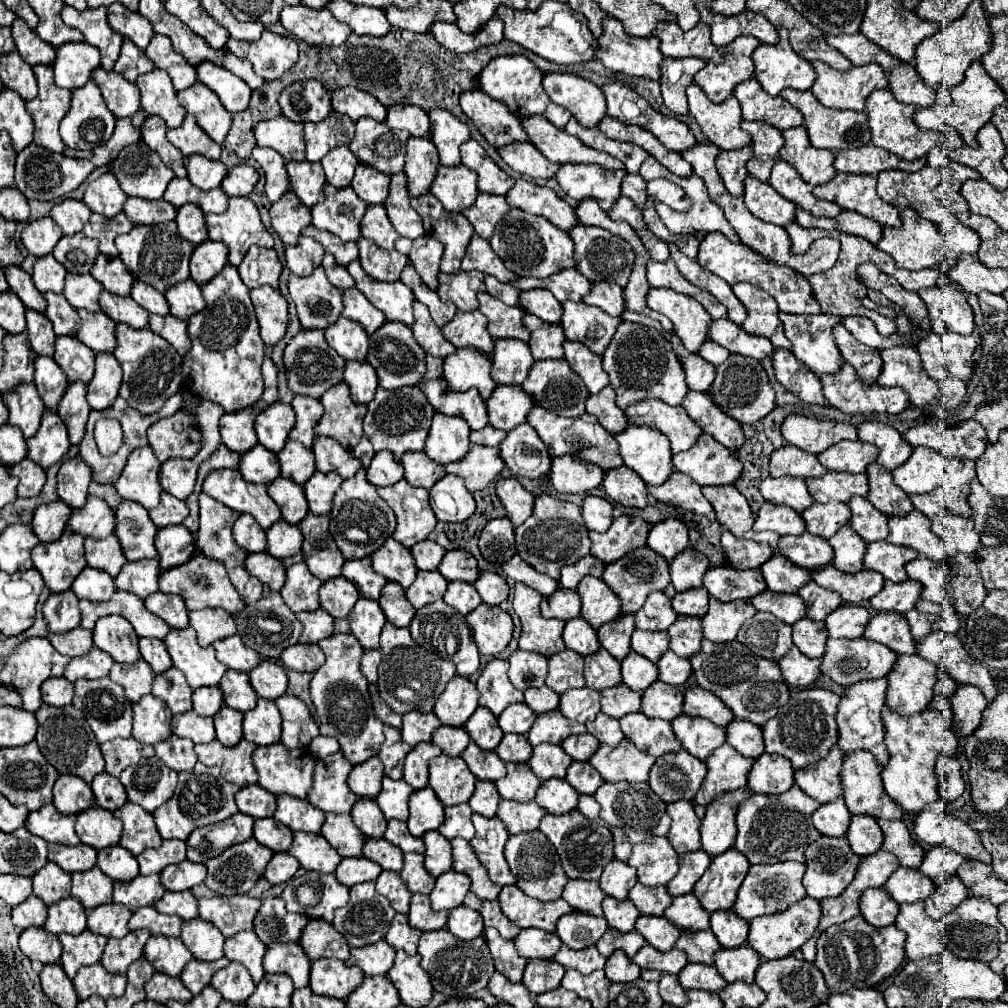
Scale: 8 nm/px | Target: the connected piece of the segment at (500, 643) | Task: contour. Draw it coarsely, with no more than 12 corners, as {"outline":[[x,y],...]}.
{"outline":[[480,603],[466,621],[480,655],[498,657],[512,639],[512,617]]}

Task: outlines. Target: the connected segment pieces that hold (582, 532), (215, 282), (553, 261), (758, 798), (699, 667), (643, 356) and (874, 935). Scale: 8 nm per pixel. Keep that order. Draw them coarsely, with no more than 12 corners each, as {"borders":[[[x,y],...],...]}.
{"borders":[[[536,497],[516,551],[558,579],[590,553],[580,507]],[[238,269],[202,285],[184,389],[258,401],[266,355]],[[510,209],[490,245],[518,277],[574,267],[574,243],[544,217]],[[792,785],[738,807],[750,863],[804,861],[820,805]],[[738,641],[690,663],[696,683],[760,727],[790,697],[778,663]],[[622,321],[602,361],[616,405],[680,405],[684,369],[664,333]],[[858,915],[822,931],[814,965],[830,993],[874,987],[906,935]]]}

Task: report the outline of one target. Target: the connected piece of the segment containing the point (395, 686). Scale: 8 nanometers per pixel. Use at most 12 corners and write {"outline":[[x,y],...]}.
{"outline":[[408,627],[380,635],[380,697],[400,715],[434,709],[454,663]]}

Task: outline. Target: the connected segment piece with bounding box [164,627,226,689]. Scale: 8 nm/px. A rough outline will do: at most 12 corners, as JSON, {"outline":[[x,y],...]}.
{"outline":[[170,629],[166,649],[192,689],[218,685],[226,667],[196,631]]}

